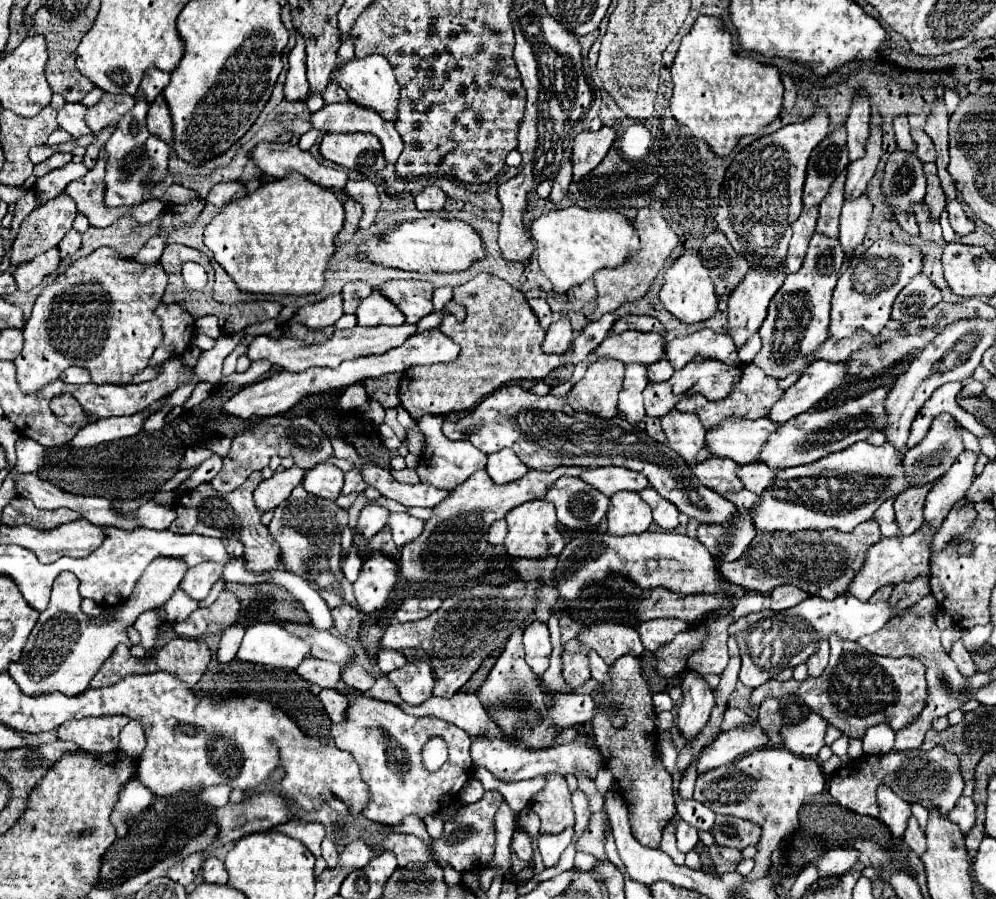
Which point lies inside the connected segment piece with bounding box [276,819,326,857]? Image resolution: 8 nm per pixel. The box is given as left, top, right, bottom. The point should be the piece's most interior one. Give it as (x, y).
(311, 834)

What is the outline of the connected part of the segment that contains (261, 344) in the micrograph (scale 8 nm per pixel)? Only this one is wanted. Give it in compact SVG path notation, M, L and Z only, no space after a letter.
M406 323L400 325L400 327L388 327L388 325L360 327L360 325L356 325L354 329L348 329L348 331L336 329L336 333L328 341L318 343L318 345L288 339L288 337L282 337L280 341L274 341L266 335L258 335L250 343L248 357L250 357L250 361L268 359L272 365L280 365L286 371L304 371L308 367L336 367L346 359L356 359L356 357L362 357L362 355L382 355L382 353L390 351L392 347L400 347L408 337L416 335L416 331L418 331L416 325L406 325Z

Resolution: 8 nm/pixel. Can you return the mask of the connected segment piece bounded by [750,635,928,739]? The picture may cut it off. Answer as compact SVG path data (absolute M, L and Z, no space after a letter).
M830 639L830 663L822 677L808 677L806 681L768 681L764 687L752 691L750 701L760 705L766 697L792 697L802 707L820 715L824 721L840 729L848 737L862 739L866 731L874 725L886 723L892 731L900 731L914 723L922 709L926 707L928 689L924 677L924 665L912 657L880 657L864 651L854 641Z

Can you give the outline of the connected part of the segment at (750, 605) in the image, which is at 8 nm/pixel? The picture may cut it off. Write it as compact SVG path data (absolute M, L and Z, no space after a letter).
M753 592L749 594L746 599L745 597L735 605L732 611L732 622L736 622L740 617L745 615L745 610L748 612L758 612L762 610L764 602L764 596L760 593Z

